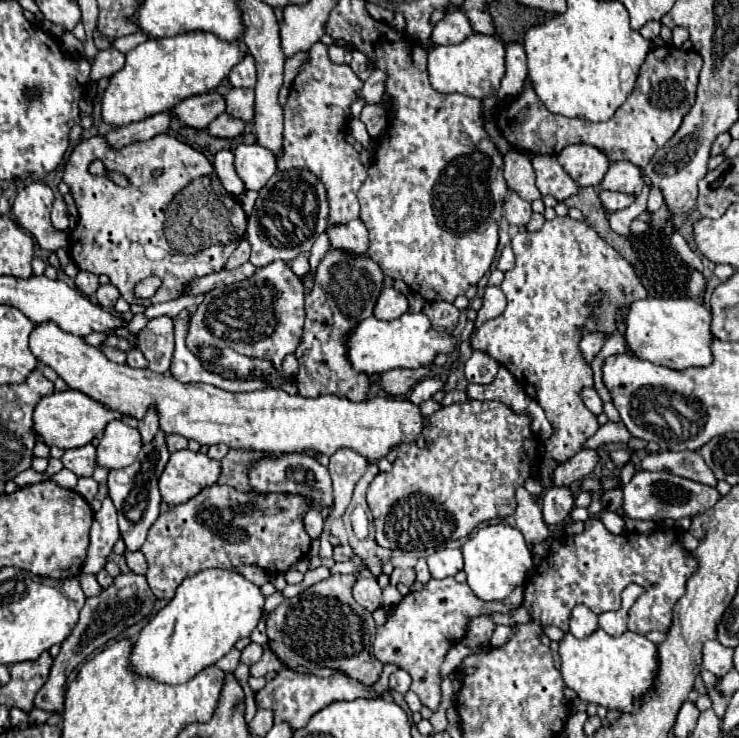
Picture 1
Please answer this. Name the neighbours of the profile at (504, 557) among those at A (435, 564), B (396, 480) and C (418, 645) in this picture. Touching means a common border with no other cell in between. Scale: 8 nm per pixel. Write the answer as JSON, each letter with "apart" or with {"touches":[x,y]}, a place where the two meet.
{"A":{"touches":[463,558]},"B":{"touches":[483,524]},"C":{"touches":[490,600]}}

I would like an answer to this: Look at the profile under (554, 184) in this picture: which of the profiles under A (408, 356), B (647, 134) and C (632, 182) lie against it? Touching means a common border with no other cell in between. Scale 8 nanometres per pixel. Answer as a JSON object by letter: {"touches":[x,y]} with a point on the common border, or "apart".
{"A":"apart","B":{"touches":[545,153]},"C":"apart"}

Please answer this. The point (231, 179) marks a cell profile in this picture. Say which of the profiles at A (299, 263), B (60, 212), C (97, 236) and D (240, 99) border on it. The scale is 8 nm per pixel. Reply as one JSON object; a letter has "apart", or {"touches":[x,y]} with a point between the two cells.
{"A":"apart","B":"apart","C":{"touches":[230,194]},"D":"apart"}

